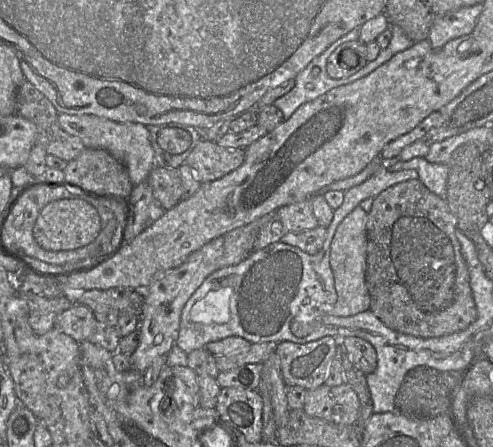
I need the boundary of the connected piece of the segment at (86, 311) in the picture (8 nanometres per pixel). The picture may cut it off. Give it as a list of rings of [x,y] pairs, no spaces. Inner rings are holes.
[[[73,305],[58,314],[54,328],[79,344],[87,341],[112,354],[117,352],[121,339],[115,327],[97,321],[94,312],[84,305]]]

